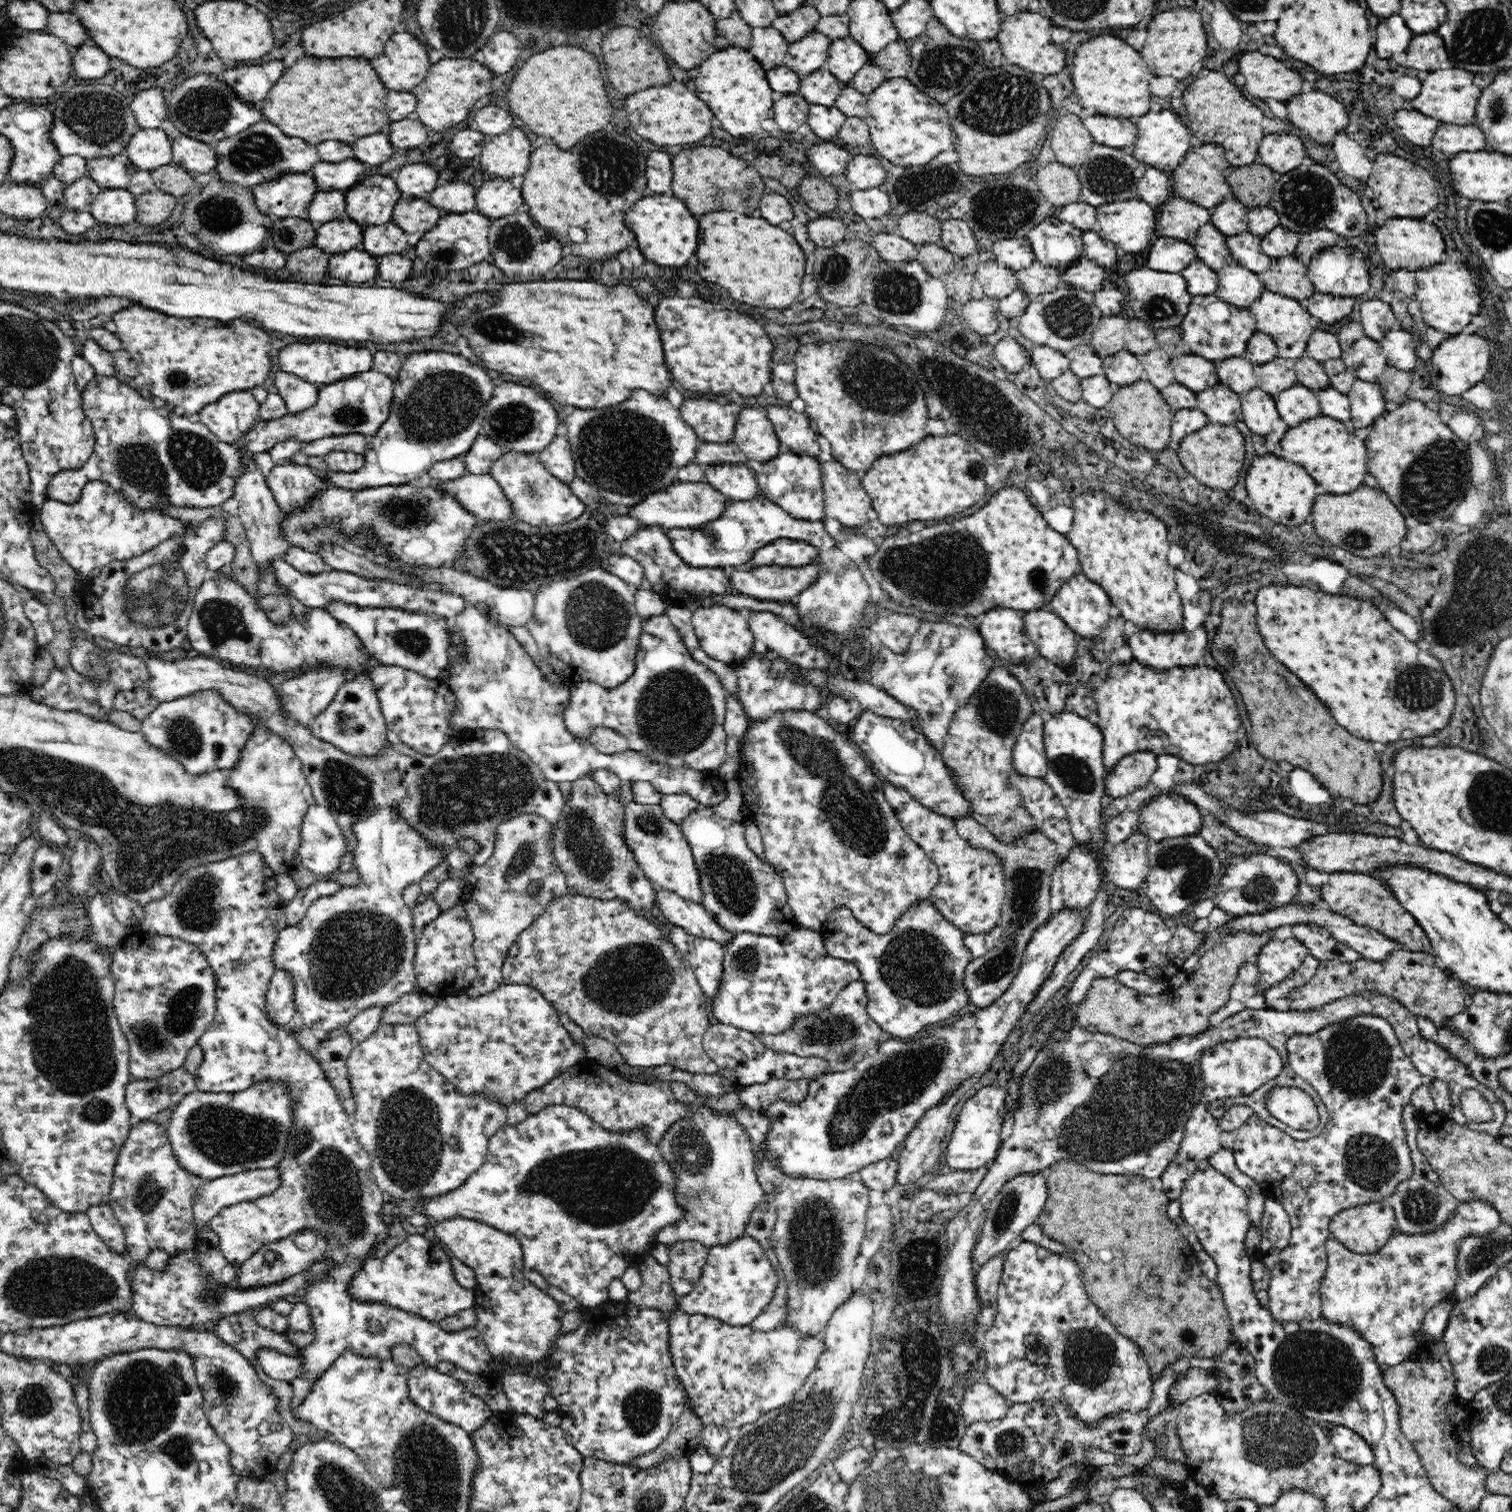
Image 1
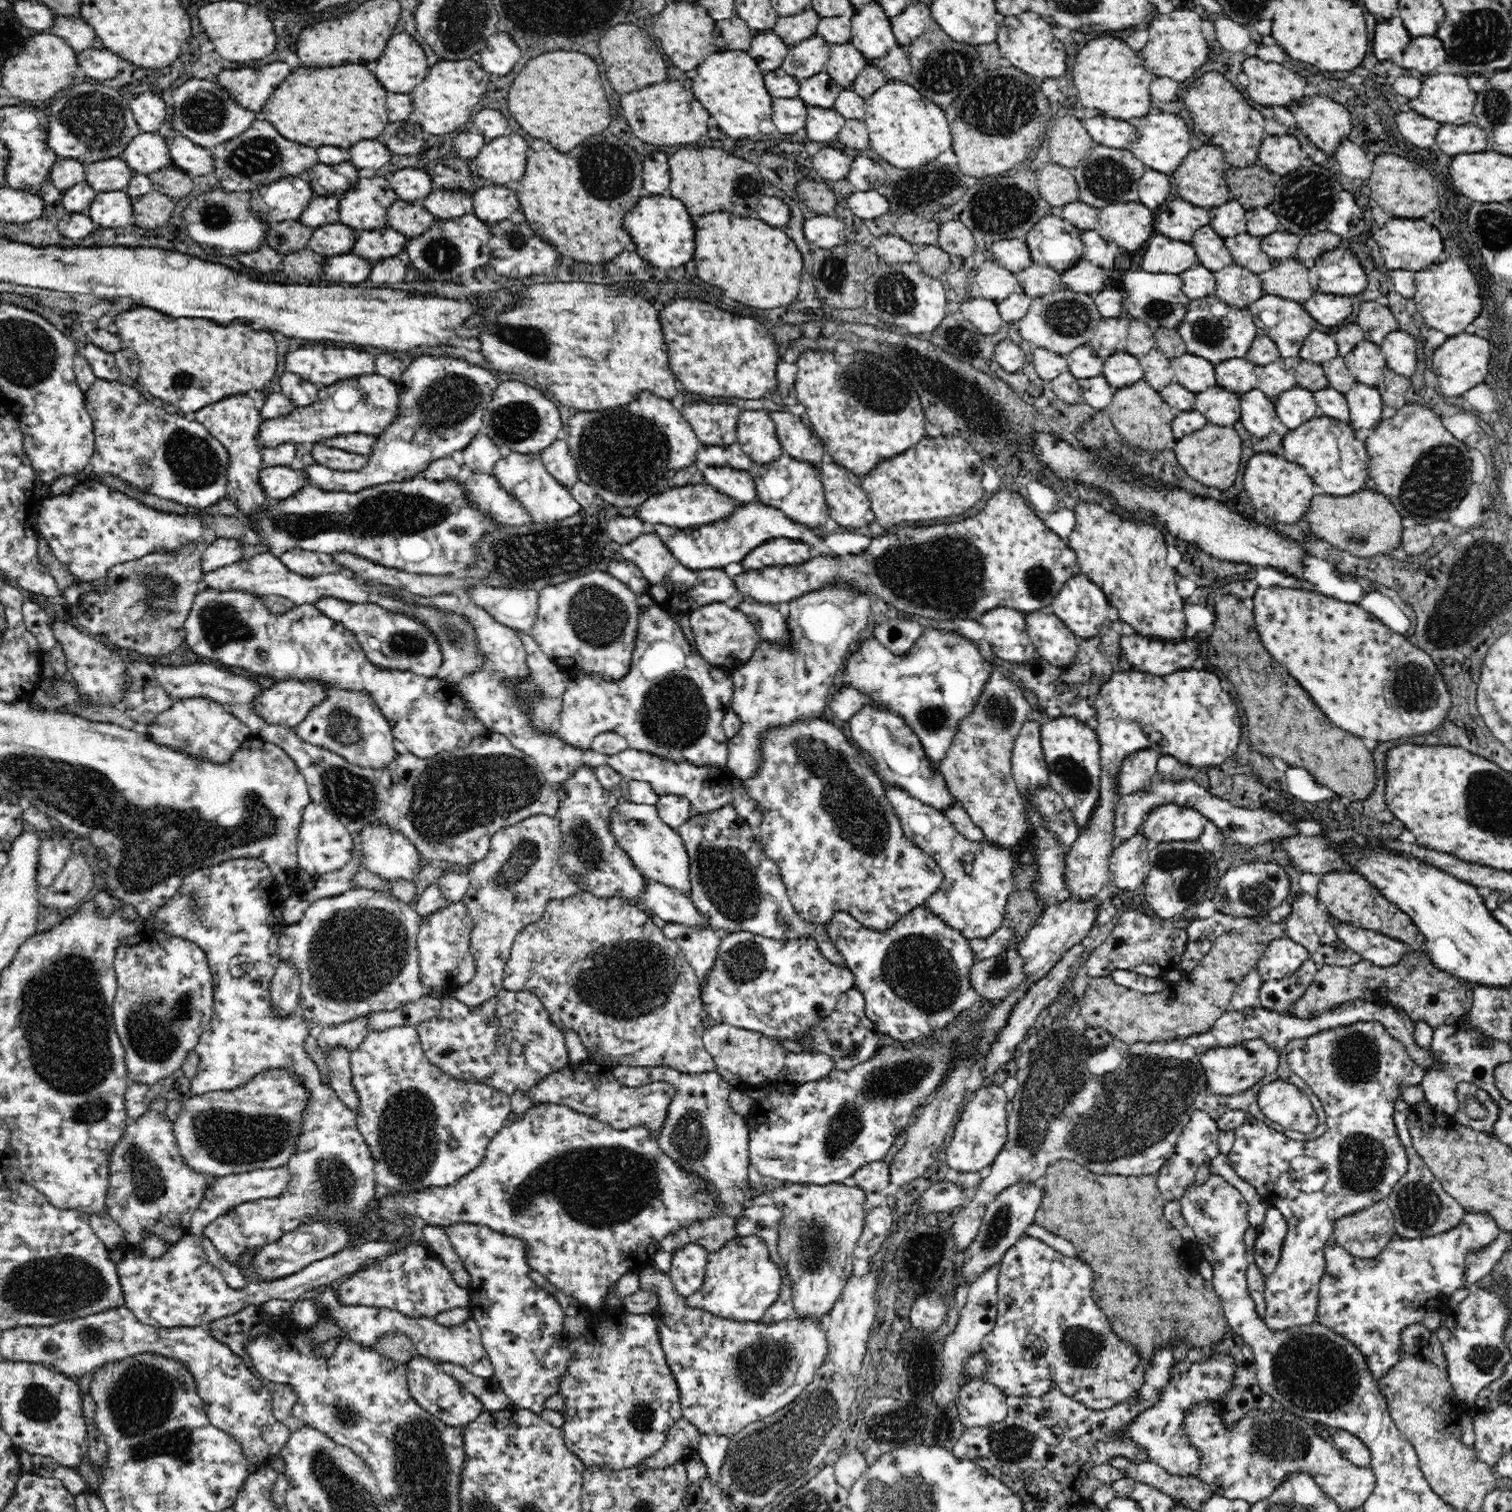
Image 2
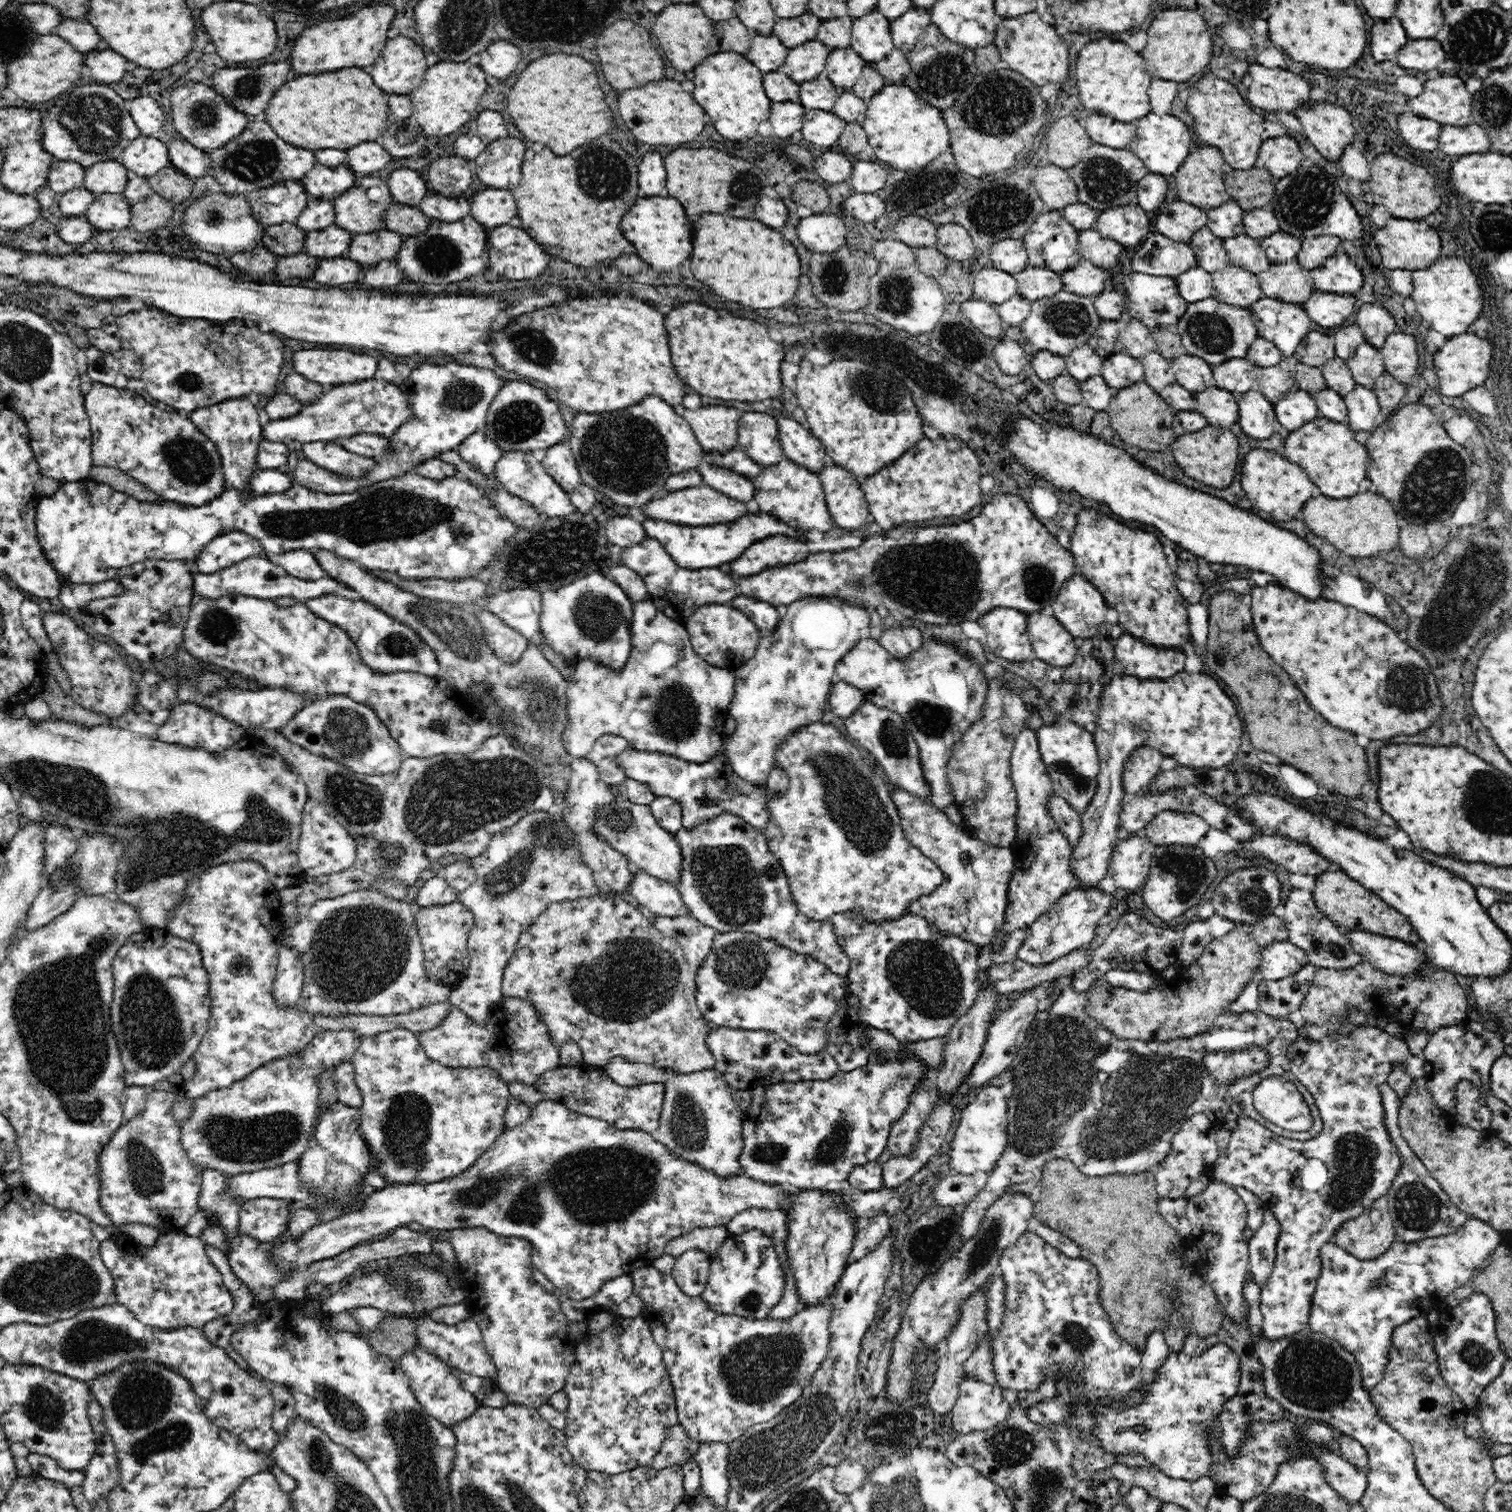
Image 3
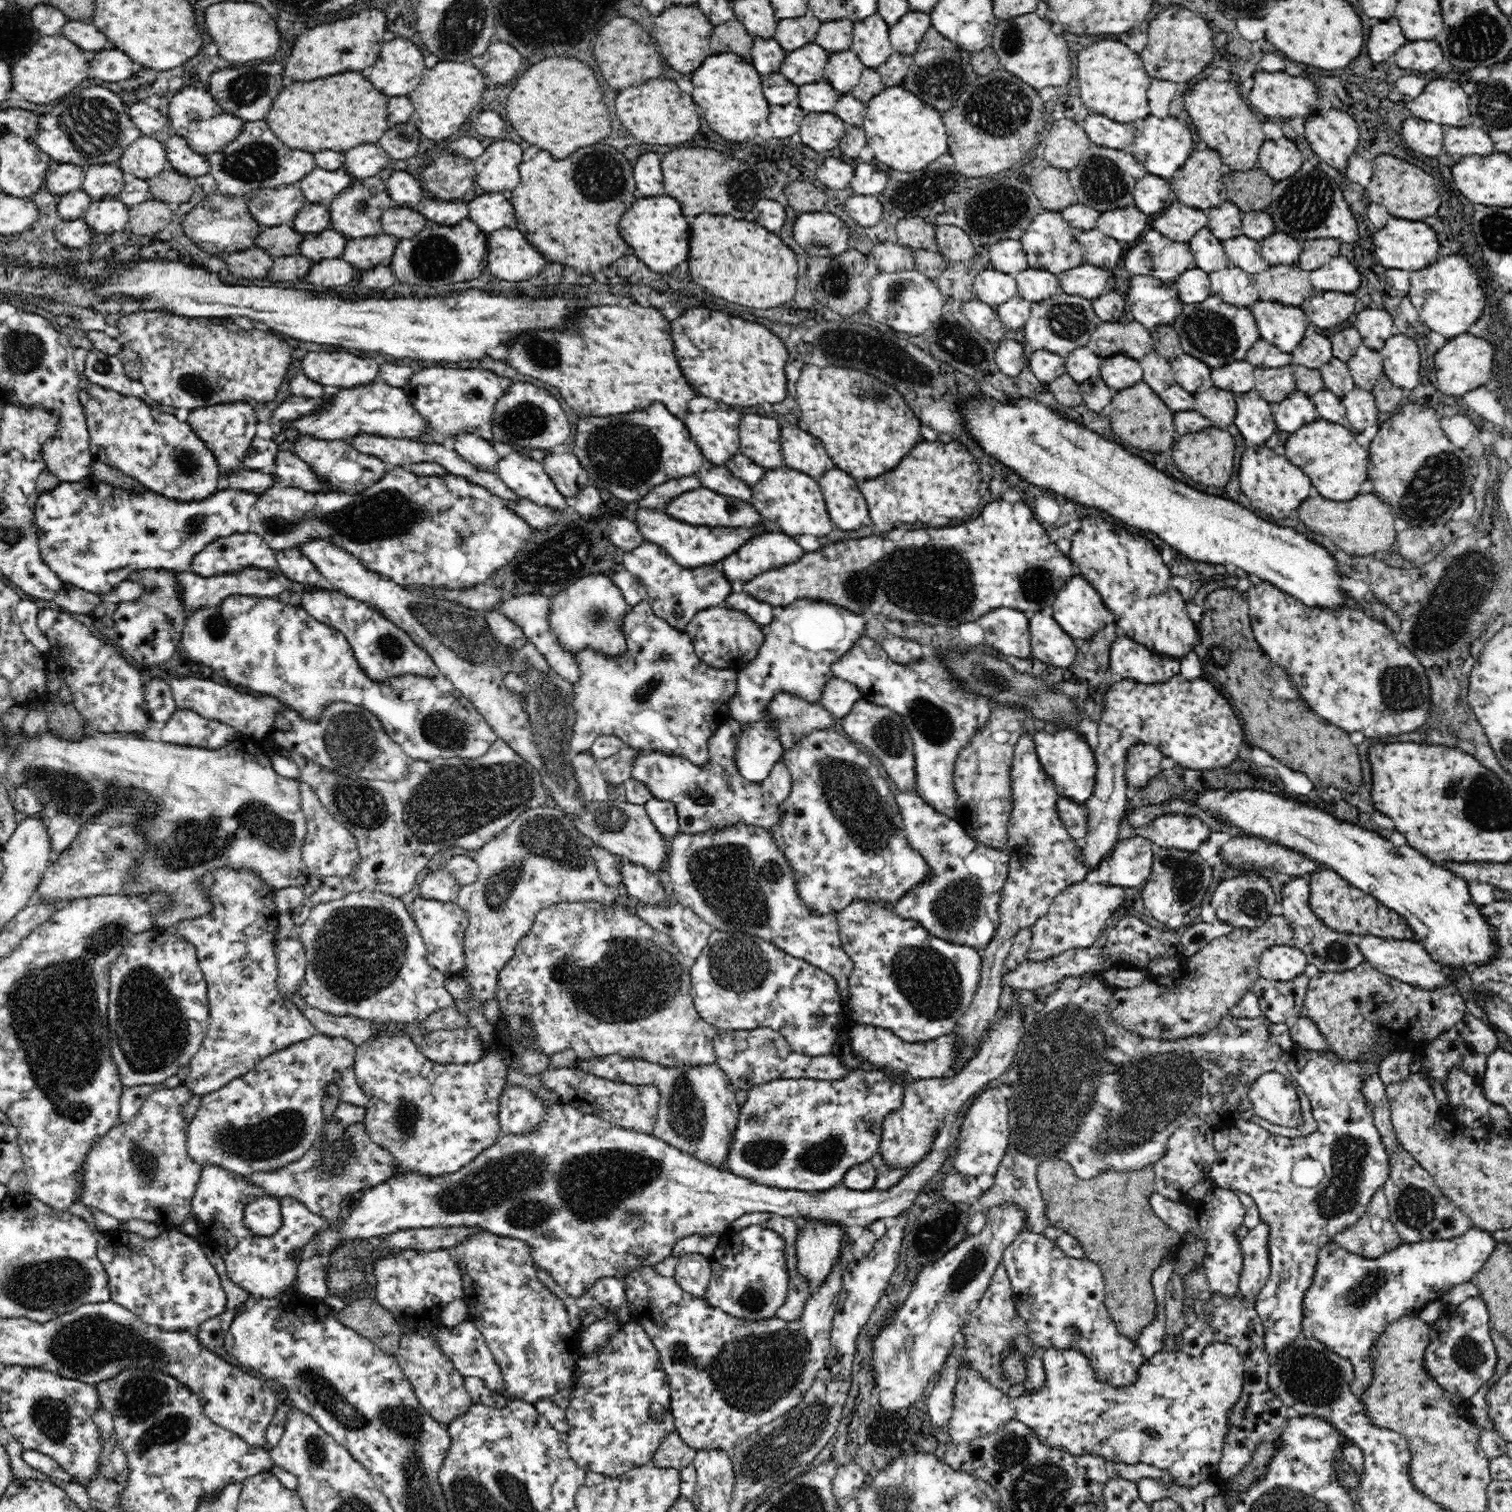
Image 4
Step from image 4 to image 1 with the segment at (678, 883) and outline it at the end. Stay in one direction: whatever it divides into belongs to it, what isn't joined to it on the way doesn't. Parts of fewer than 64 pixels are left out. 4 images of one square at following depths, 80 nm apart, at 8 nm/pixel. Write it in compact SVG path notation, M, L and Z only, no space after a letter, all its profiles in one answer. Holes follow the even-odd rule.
M730 779L725 783L727 795L721 803L709 807L699 805L680 824L701 874L704 896L700 904L714 916L718 925L731 933L791 937L800 925L788 905L783 879L774 866L764 857L756 855L746 843L746 817L741 810L744 797L739 779Z

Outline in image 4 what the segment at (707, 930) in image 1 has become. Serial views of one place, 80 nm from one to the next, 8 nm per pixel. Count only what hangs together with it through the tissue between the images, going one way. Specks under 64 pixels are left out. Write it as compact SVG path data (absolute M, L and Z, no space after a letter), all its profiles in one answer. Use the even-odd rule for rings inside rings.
M622 860L619 870L622 871L622 883L630 896L639 898L641 902L646 902L646 905L660 905L666 901L666 890L646 865L634 865Z

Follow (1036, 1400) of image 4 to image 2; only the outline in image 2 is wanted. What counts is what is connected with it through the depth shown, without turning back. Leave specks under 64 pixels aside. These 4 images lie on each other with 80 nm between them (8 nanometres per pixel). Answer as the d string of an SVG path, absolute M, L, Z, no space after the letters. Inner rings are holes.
M1224 1352L1214 1354L1200 1363L1192 1362L1188 1358L1178 1361L1170 1370L1170 1381L1162 1388L1158 1404L1142 1410L1141 1414L1126 1422L1126 1426L1114 1432L1114 1438L1130 1437L1138 1448L1145 1450L1147 1461L1158 1464L1170 1475L1196 1477L1200 1473L1202 1456L1183 1430L1185 1414L1190 1410L1190 1406L1198 1403L1210 1403L1218 1407L1226 1394L1232 1392L1236 1368L1237 1362ZM967 1377L956 1400L958 1421L965 1429L989 1428L1007 1417L1006 1396L988 1380Z

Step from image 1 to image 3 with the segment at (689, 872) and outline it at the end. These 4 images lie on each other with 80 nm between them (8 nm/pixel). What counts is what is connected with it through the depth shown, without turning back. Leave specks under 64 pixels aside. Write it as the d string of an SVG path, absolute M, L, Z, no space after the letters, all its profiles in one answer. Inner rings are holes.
M615 799L609 805L601 806L596 814L596 834L613 850L626 856L631 872L642 871L674 885L681 881L681 847L670 831L658 825L657 818L654 818L648 805Z

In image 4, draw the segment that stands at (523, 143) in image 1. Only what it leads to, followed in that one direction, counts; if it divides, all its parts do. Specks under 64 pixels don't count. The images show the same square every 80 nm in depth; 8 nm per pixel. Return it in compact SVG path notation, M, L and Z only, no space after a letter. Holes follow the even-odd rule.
M501 138L473 159L476 184L485 192L500 191L508 195L519 185L518 166L522 150L516 142Z

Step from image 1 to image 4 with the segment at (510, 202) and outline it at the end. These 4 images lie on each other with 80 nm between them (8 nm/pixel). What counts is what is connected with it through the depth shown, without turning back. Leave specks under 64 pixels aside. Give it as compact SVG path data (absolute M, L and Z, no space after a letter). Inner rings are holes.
M500 191L485 192L468 204L468 217L488 236L515 221L514 209L508 195Z

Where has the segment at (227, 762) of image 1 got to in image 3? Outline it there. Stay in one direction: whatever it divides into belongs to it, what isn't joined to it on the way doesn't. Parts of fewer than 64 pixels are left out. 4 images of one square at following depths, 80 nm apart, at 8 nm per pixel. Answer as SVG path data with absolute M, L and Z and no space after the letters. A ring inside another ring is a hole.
M178 703L157 730L157 739L171 745L182 745L190 749L204 749L219 753L236 744L246 735L245 730L230 719L222 718L208 709L194 703Z

